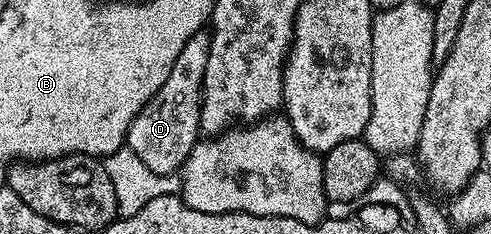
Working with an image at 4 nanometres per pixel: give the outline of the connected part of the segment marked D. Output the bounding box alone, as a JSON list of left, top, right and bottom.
[127,33,208,174]

